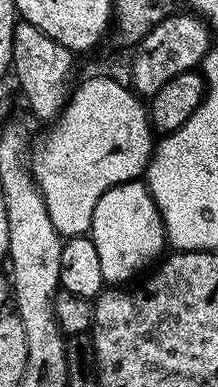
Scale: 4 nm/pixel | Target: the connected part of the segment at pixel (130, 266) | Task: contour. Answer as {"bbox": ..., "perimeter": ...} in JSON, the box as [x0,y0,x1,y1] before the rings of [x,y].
{"bbox":[91,182,167,286],"perimeter":[[[141,182],[117,184],[101,195],[95,206],[91,235],[95,250],[99,250],[103,278],[109,286],[121,286],[132,281],[129,279],[144,264],[152,265],[166,251],[164,248],[167,248],[165,223],[161,221],[157,204],[148,187]]]}

